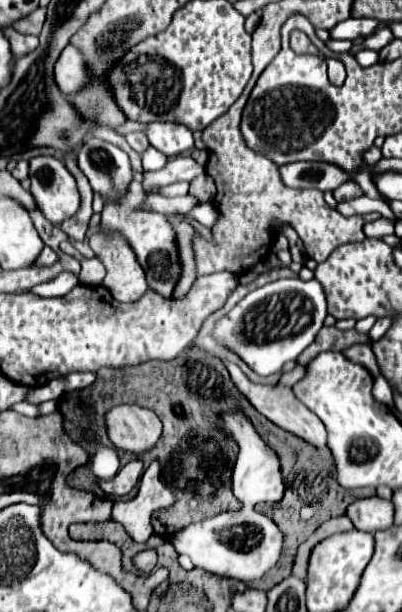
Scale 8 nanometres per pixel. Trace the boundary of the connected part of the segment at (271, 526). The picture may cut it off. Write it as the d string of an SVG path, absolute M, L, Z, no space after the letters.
M242 508L190 524L168 540L174 544L178 554L188 554L194 566L218 576L236 578L250 588L252 582L268 574L268 570L276 566L276 560L280 560L284 534L272 518L256 512L254 508Z

